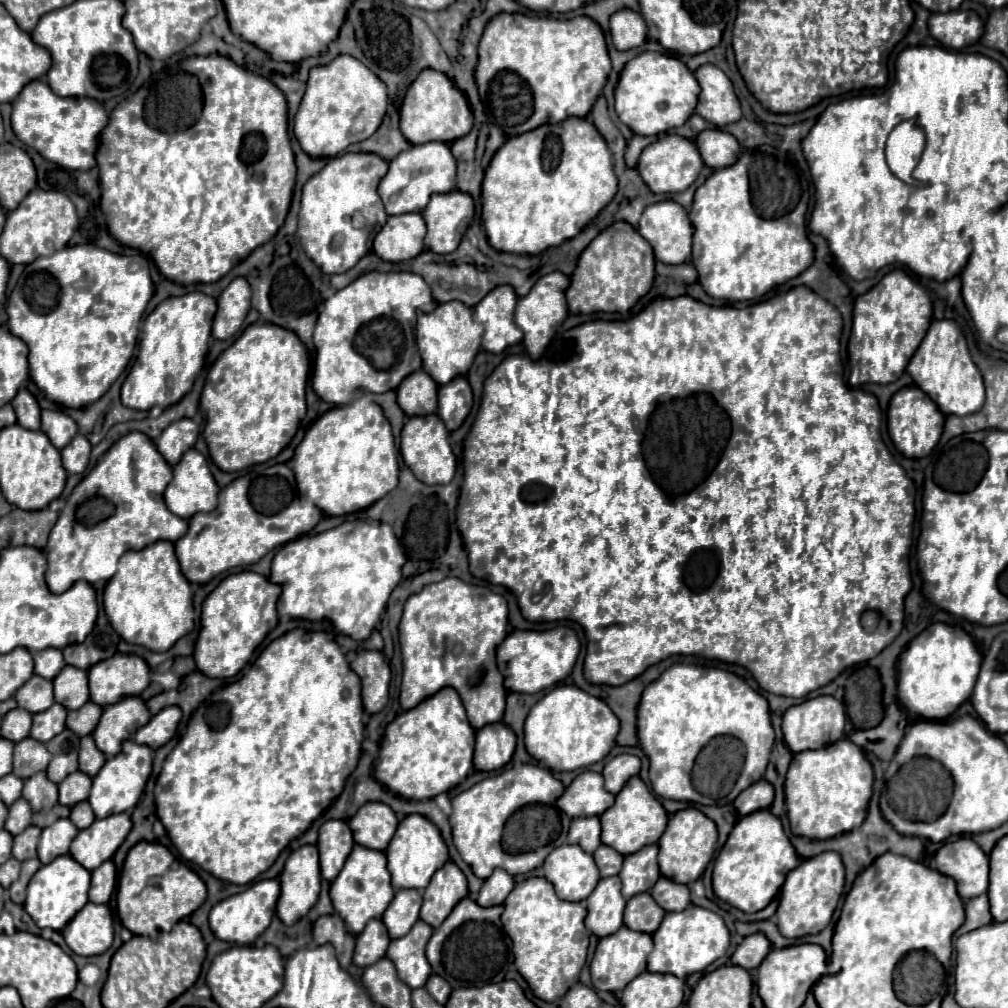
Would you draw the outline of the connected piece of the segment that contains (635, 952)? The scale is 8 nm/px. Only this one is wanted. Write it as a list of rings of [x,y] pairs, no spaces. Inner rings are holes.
[[[622,926],[618,932],[604,936],[594,952],[594,958],[590,962],[590,972],[592,972],[592,984],[598,990],[608,990],[608,992],[620,992],[626,988],[630,980],[634,980],[638,974],[646,970],[646,958],[652,950],[652,936],[646,932],[636,932],[630,930],[628,926]]]

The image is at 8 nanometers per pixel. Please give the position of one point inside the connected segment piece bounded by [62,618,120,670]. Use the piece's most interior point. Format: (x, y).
(102, 643)

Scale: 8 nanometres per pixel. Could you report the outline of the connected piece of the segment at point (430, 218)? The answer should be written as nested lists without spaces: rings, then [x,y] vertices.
[[[460,190],[434,194],[422,216],[428,226],[428,234],[424,238],[426,248],[436,254],[448,254],[458,248],[468,224],[472,222],[474,202],[470,194]]]

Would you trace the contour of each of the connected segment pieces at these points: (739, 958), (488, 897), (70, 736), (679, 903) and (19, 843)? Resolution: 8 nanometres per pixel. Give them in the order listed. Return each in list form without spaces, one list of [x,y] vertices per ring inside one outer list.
[[[762,932],[750,934],[750,936],[746,936],[746,938],[738,944],[736,952],[732,954],[732,964],[742,966],[742,968],[746,968],[746,970],[756,968],[756,966],[760,966],[762,958],[766,958],[766,954],[770,952],[770,948],[772,948],[772,946],[770,946],[768,938],[766,938]]]
[[[498,868],[498,870],[492,872],[490,878],[484,880],[484,886],[478,892],[476,902],[480,906],[496,906],[496,904],[502,904],[506,900],[506,896],[510,894],[512,888],[514,888],[514,878],[506,870]]]
[[[64,728],[58,736],[44,744],[52,754],[52,760],[46,768],[46,774],[52,782],[60,784],[68,774],[78,770],[78,744],[78,734],[74,734],[68,728]]]
[[[662,876],[652,888],[652,898],[666,912],[678,912],[690,904],[690,890],[686,884],[678,884],[678,882]]]
[[[28,826],[22,834],[14,836],[12,856],[18,858],[20,862],[26,860],[26,858],[36,858],[36,846],[38,846],[40,832],[42,832],[42,828],[38,828],[38,826]]]

